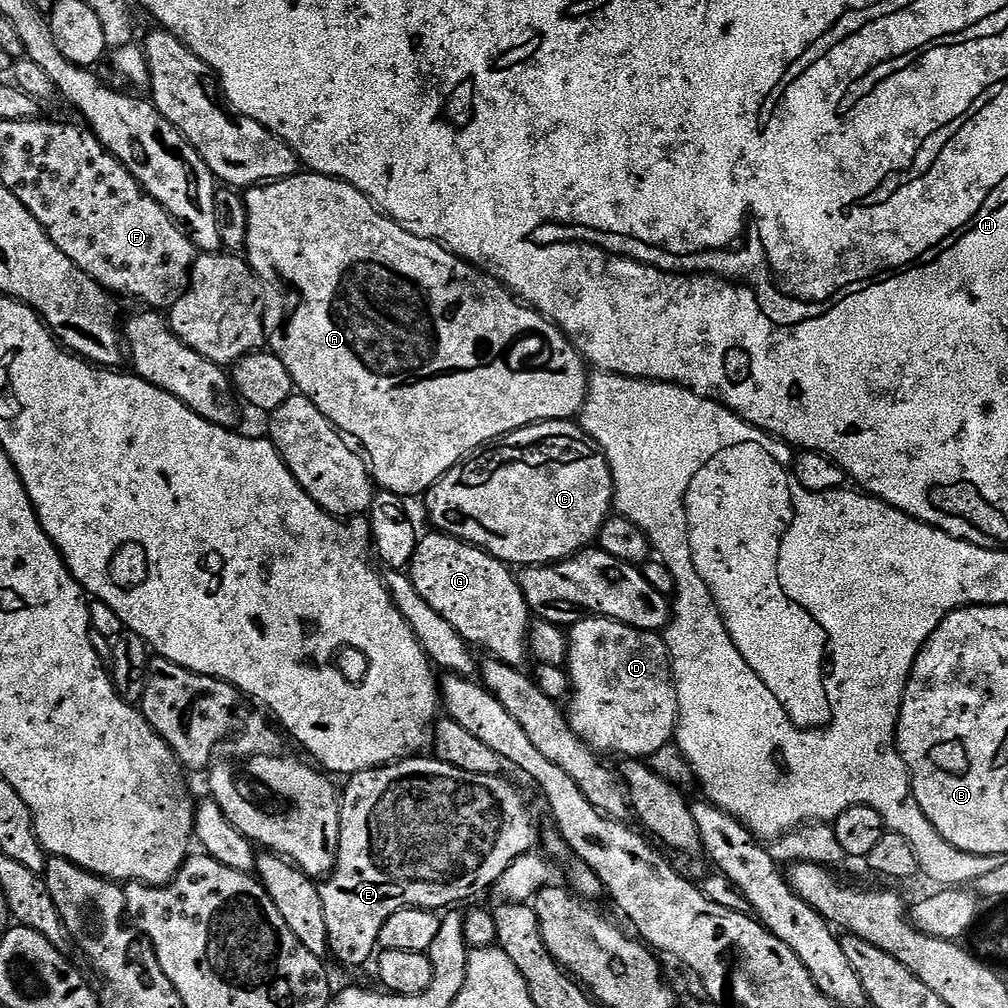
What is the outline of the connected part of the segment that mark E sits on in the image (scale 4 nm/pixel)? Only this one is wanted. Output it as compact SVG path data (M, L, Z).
M416 754L411 758L397 760L387 766L371 768L369 772L357 772L347 781L348 784L339 793L340 797L340 828L338 839L334 844L334 867L330 875L319 885L320 901L324 911L326 934L328 935L328 952L336 960L341 960L348 968L356 968L373 959L374 951L380 939L380 927L400 908L428 909L428 884L436 886L450 886L458 882L474 882L472 876L484 868L486 860L496 850L496 844L502 836L504 820L504 806L496 792L480 782L472 780L472 773L464 773L453 765L444 764L437 758L427 760L424 754Z

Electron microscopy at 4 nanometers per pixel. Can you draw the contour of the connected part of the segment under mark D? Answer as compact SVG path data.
M586 618L575 621L573 626L574 628L572 632L570 630L568 638L569 647L566 661L566 671L572 691L570 696L572 709L567 710L566 717L568 719L568 727L571 728L572 733L574 733L581 742L587 744L593 752L597 754L613 752L614 755L620 756L619 758L651 758L658 750L669 747L676 730L676 686L672 682L672 660L668 657L667 643L655 632L633 631L627 624L618 623L614 620L603 619L600 621L596 618Z

